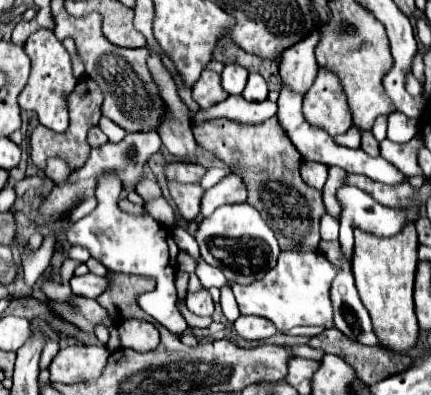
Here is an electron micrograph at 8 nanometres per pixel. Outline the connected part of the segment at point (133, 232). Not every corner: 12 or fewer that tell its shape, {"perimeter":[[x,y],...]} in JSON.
{"perimeter":[[102,174],[98,206],[66,232],[110,272],[156,278],[138,306],[170,332],[178,246],[148,212],[118,208],[122,184]]}

